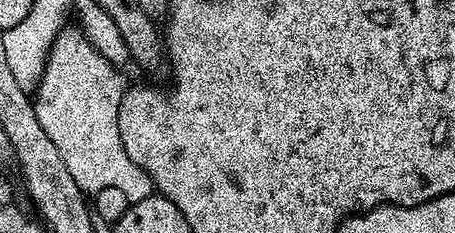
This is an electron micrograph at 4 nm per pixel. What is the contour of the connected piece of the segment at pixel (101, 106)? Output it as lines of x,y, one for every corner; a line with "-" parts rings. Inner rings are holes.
69,24
57,33
41,81
35,87
33,108
43,124
43,132
60,143
67,172
85,194
103,188
122,189
129,202
152,197
155,187
149,176
127,156
119,136
118,112
127,89
120,70
93,47
80,25

